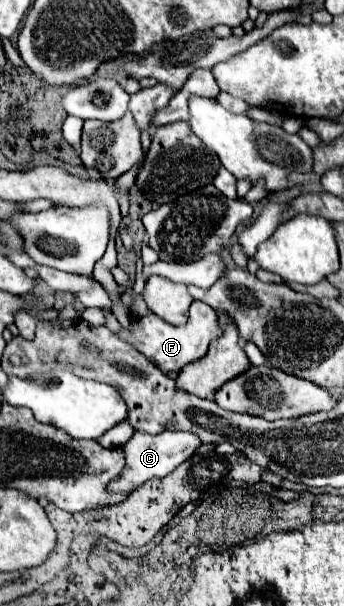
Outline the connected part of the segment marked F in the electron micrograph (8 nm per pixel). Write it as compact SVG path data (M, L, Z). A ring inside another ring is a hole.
M194 301L189 308L188 323L182 325L182 327L168 325L166 321L160 321L158 315L148 313L142 319L136 319L134 323L130 323L130 327L122 329L118 335L124 341L128 341L130 345L134 345L160 371L170 373L170 371L180 371L190 361L202 359L206 355L206 351L208 351L210 341L218 339L222 335L222 329L218 327L216 311L212 307L208 307L206 303Z

